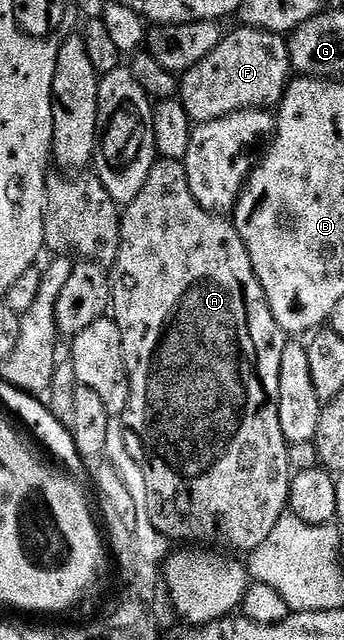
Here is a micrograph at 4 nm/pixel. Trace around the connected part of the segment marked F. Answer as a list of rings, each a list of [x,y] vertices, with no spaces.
[[[239,27],[236,33],[228,32],[223,42],[209,55],[205,55],[201,63],[197,63],[197,67],[201,67],[201,64],[205,65],[205,73],[213,73],[213,77],[215,73],[227,73],[227,87],[205,89],[205,91],[227,91],[227,110],[231,113],[278,106],[283,100],[281,87],[288,87],[289,82],[284,77],[279,81],[277,73],[283,69],[283,65],[285,71],[293,71],[291,60],[285,59],[285,52],[281,53],[286,49],[277,49],[278,37],[280,37],[278,33],[246,27]]]

